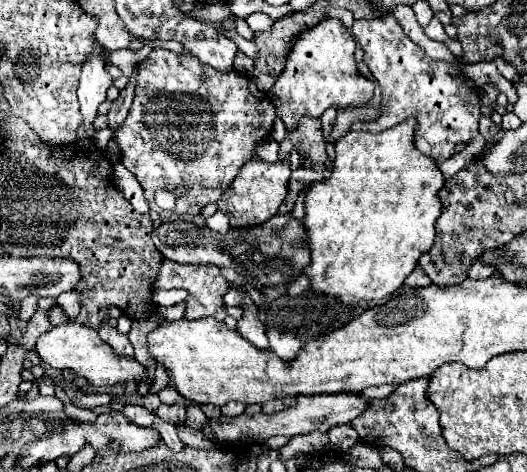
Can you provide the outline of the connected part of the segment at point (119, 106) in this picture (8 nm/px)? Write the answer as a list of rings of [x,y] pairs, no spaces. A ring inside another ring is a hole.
[[[135,68],[135,72],[129,76],[129,82],[127,82],[125,90],[121,90],[119,98],[113,102],[113,106],[111,106],[109,114],[107,114],[107,116],[109,116],[109,128],[111,128],[111,130],[119,128],[119,124],[123,124],[123,120],[125,120],[125,116],[127,116],[127,112],[129,112],[129,106],[131,106],[133,96],[135,96],[135,86],[137,86],[135,78],[137,78],[137,68]]]

